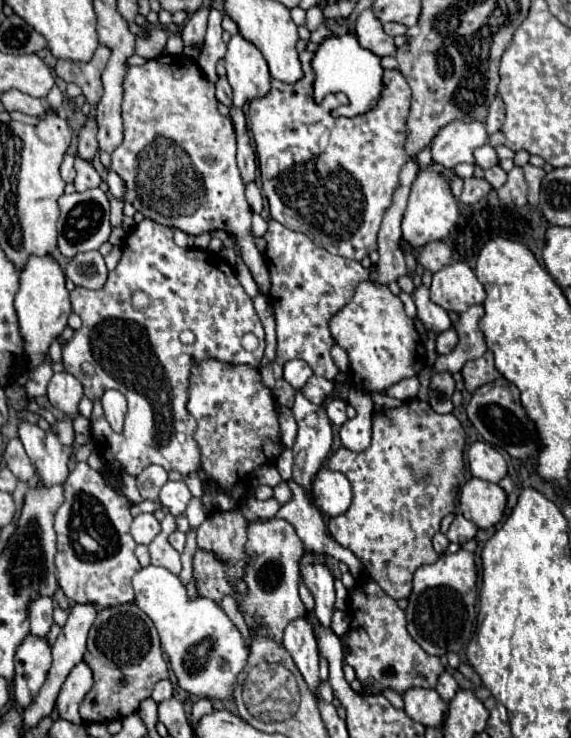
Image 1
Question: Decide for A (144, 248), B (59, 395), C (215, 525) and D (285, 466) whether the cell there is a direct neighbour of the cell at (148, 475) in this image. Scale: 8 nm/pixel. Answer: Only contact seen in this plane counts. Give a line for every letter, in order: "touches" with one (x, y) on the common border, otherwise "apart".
A: touches (153, 464)
B: apart
C: apart
D: apart

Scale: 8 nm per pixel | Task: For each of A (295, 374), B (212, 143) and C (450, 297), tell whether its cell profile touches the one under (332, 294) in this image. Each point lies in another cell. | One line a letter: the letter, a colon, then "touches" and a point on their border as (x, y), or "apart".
A: touches (302, 360)
B: touches (269, 273)
C: apart

